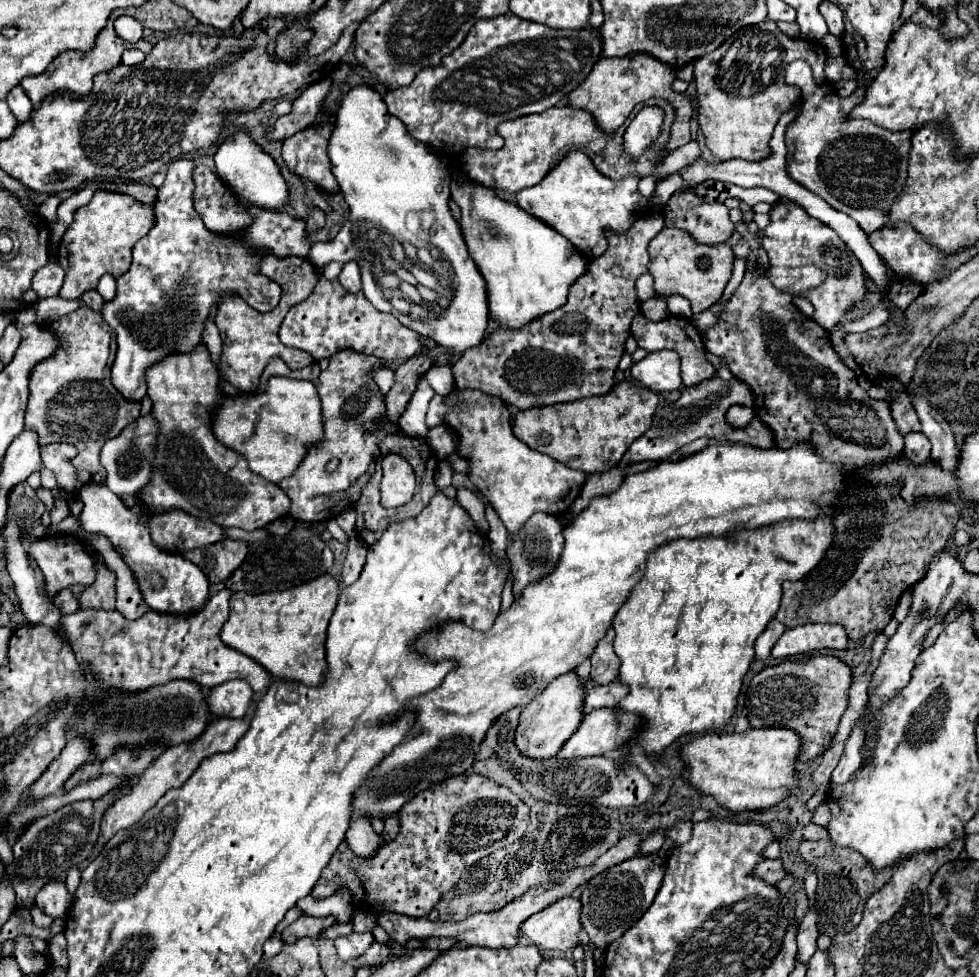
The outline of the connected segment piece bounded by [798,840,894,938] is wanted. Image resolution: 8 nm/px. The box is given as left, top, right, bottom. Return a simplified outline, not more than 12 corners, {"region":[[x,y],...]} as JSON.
{"region":[[802,840],[818,932],[852,932],[894,874],[832,840]]}

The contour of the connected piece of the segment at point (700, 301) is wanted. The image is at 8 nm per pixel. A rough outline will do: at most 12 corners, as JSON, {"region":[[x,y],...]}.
{"region":[[680,228],[650,240],[658,296],[692,312],[716,304],[730,280],[728,244],[700,244]]}

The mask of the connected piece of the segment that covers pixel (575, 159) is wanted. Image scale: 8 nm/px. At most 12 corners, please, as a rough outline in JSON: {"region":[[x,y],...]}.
{"region":[[578,150],[520,208],[584,258],[606,252],[604,228],[648,214],[630,178],[614,182]]}

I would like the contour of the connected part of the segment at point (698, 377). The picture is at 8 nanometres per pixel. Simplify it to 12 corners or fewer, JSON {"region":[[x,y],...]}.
{"region":[[680,316],[632,320],[646,352],[676,350],[684,386],[714,376],[702,334]]}

